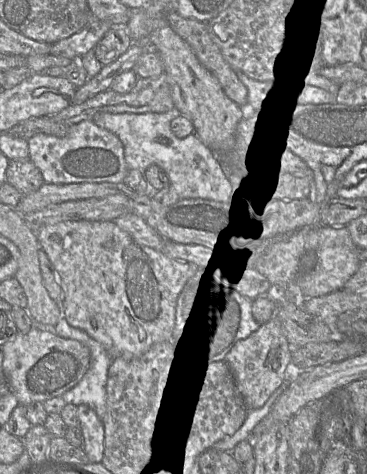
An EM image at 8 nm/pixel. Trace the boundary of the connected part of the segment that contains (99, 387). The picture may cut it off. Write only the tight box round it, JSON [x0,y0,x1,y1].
[56,334,112,422]

